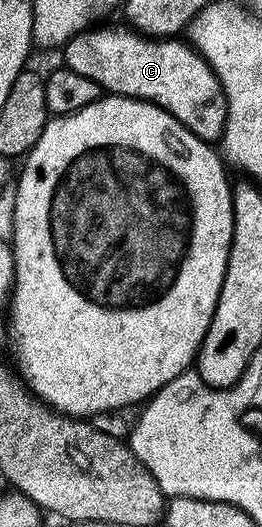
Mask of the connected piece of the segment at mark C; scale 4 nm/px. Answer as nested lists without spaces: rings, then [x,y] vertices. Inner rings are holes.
[[[91,26],[64,44],[60,51],[64,66],[72,69],[72,73],[80,73],[83,77],[96,81],[103,92],[124,95],[128,99],[142,99],[145,103],[155,103],[157,107],[163,107],[169,115],[180,121],[180,125],[184,125],[205,143],[213,144],[221,140],[222,130],[226,127],[226,94],[216,73],[206,64],[206,59],[199,51],[195,51],[189,42],[177,38],[151,39],[150,36],[139,35],[132,29],[102,26]]]

